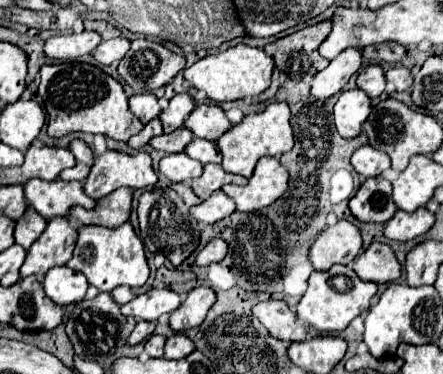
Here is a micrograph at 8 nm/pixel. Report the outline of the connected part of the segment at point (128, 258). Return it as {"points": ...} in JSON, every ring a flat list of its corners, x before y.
{"points":[[130,222,116,230,108,230,102,226,80,226,74,256,68,260,66,266,76,272,82,272,88,278,88,284,96,286,100,292,112,292,118,286,144,286,148,280,144,244,134,234]]}

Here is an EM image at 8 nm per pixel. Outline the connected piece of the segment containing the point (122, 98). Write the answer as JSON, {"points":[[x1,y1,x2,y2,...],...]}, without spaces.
{"points":[[64,62,56,66,40,68,40,90,38,90,46,112,48,112,48,136,64,138,72,132,104,134,108,138,128,142,130,136,138,134,144,124,134,118,128,108,128,96,120,82,102,72,92,64]]}

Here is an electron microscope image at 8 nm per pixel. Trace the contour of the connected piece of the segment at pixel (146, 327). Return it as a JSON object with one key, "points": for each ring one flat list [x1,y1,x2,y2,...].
{"points":[[138,322,136,328,132,330,132,334,128,336,128,344,134,346,134,344,146,340,152,332,154,332,154,324,152,324,152,322]]}

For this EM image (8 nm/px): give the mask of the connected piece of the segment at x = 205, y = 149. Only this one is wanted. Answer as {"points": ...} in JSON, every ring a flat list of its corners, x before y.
{"points":[[194,138,194,140,186,146,184,152,186,152,190,158,194,158,194,160,198,160,198,162,202,162,202,164,210,164,210,162,220,164,220,162,222,162,222,154,220,154,216,142,210,142,210,140]]}

